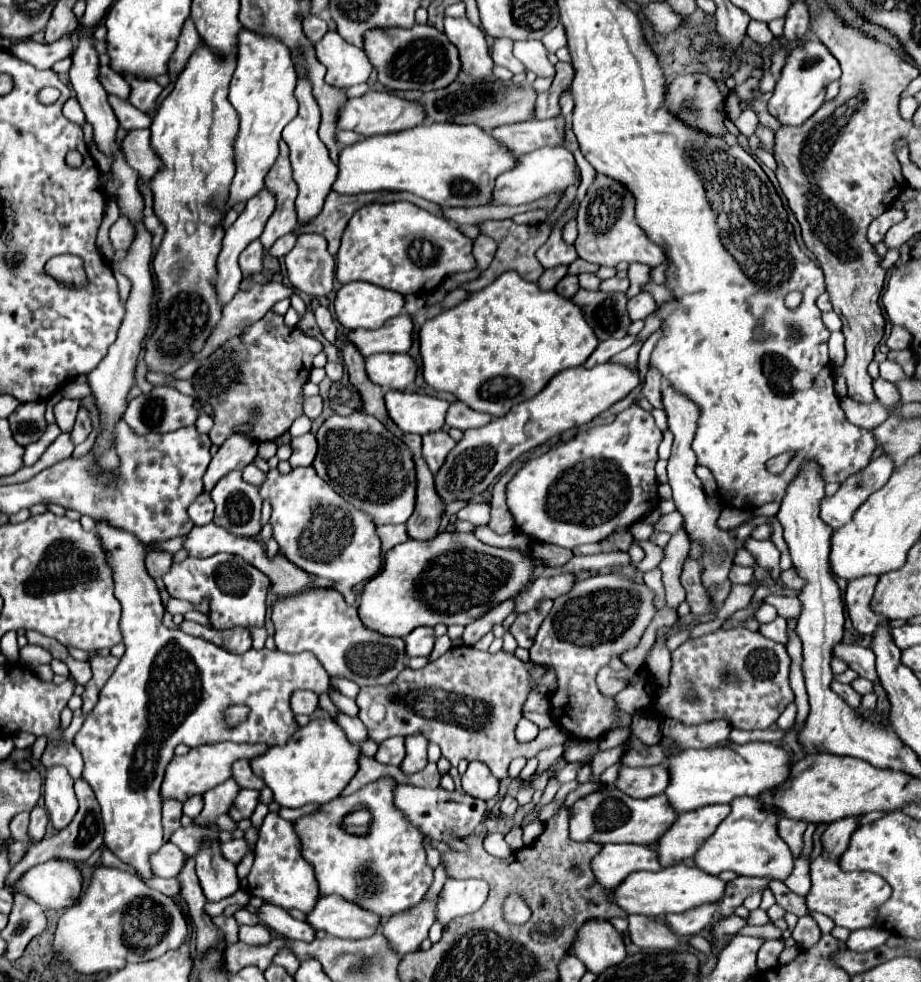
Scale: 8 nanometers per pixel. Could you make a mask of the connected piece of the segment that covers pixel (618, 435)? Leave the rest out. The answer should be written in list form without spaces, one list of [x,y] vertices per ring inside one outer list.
[[[632,404],[628,410],[620,412],[614,422],[582,432],[574,440],[534,460],[528,460],[506,486],[506,504],[516,528],[540,542],[574,550],[580,544],[600,542],[618,528],[632,526],[658,504],[654,464],[658,460],[656,450],[660,442],[662,432],[656,426],[652,414],[642,410],[638,404]]]

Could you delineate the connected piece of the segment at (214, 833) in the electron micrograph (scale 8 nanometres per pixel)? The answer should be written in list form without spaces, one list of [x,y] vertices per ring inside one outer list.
[[[188,826],[188,828],[178,828],[172,836],[170,842],[176,844],[186,856],[196,856],[200,852],[200,844],[210,838],[218,840],[218,830],[202,830],[198,826]]]

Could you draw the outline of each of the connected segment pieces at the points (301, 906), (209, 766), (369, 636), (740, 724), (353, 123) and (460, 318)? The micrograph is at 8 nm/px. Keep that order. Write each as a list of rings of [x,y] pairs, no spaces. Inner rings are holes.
[[[270,812],[260,828],[260,836],[256,842],[256,860],[248,874],[248,886],[250,894],[260,896],[264,902],[278,904],[286,910],[300,910],[308,914],[318,902],[320,892],[314,868],[302,858],[300,838],[294,830],[294,822],[280,818],[278,812]]]
[[[218,742],[218,744],[204,744],[198,748],[192,748],[184,756],[174,756],[170,762],[170,768],[166,768],[166,778],[162,782],[162,798],[178,798],[180,802],[186,802],[194,794],[204,794],[206,790],[226,782],[232,778],[232,764],[240,758],[252,760],[258,754],[264,754],[268,746],[262,744],[236,744],[236,742]]]
[[[310,588],[300,594],[278,598],[272,604],[272,622],[276,628],[274,640],[276,640],[278,650],[282,650],[286,654],[298,654],[298,652],[308,650],[320,660],[320,664],[324,666],[324,670],[330,676],[348,678],[348,680],[356,682],[358,686],[390,684],[400,674],[400,670],[404,668],[404,662],[406,662],[404,640],[390,638],[390,636],[384,636],[384,634],[378,634],[378,632],[366,628],[362,624],[362,620],[358,618],[358,604],[352,604],[352,606],[346,604],[344,596],[340,592],[336,592],[334,588]]]
[[[748,628],[716,630],[690,638],[672,652],[670,686],[656,698],[654,710],[664,718],[670,716],[684,724],[722,718],[740,730],[766,730],[794,700],[788,672],[790,656],[784,644]],[[690,690],[696,694],[696,700],[688,698]]]
[[[366,92],[360,98],[350,98],[344,108],[340,110],[340,130],[354,130],[362,136],[376,136],[376,134],[390,134],[390,132],[402,132],[410,130],[414,126],[420,126],[426,120],[426,112],[420,102],[416,100],[404,100],[388,92]]]
[[[516,272],[500,274],[498,280],[472,292],[452,310],[426,320],[418,330],[418,340],[426,384],[436,392],[450,392],[466,406],[492,416],[504,416],[514,404],[536,396],[558,372],[582,366],[598,346],[598,340],[578,306],[554,290],[542,292],[538,284],[526,282]]]

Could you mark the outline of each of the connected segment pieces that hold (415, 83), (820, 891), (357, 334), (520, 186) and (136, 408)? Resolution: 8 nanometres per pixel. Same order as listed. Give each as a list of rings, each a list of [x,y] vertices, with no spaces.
[[[414,24],[410,30],[370,30],[364,50],[378,70],[378,80],[390,90],[440,90],[452,84],[462,70],[458,48],[444,32],[428,24]]]
[[[820,854],[812,866],[812,890],[806,896],[806,904],[810,910],[818,910],[834,920],[836,926],[844,926],[848,930],[876,926],[878,906],[890,898],[890,886],[874,872],[842,872],[836,860],[826,858]]]
[[[400,314],[378,330],[350,330],[346,338],[364,358],[378,352],[408,352],[412,346],[412,328],[412,316]]]
[[[542,148],[534,150],[530,154],[524,154],[518,158],[518,166],[510,172],[504,172],[496,178],[496,188],[494,188],[494,204],[508,204],[508,206],[518,206],[518,204],[530,204],[540,198],[546,198],[548,194],[564,194],[566,188],[580,184],[580,174],[576,168],[574,154],[568,148]]]
[[[154,386],[150,390],[150,394],[140,394],[140,396],[130,400],[128,410],[126,410],[122,420],[126,420],[126,424],[136,434],[150,434],[150,432],[166,434],[166,432],[174,432],[178,428],[194,424],[196,418],[198,418],[198,412],[194,408],[194,398],[192,396],[186,396],[172,386]]]

